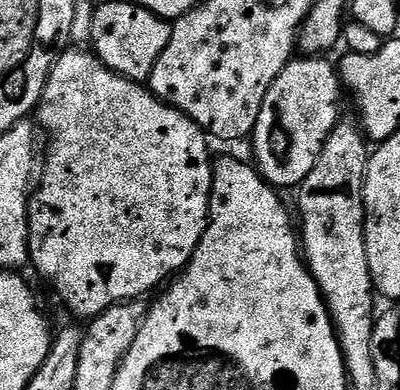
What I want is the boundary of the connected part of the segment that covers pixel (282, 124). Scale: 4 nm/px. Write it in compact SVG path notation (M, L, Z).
M299 56L288 62L287 66L273 80L265 100L261 104L261 116L257 116L253 143L255 142L254 165L266 182L276 188L291 186L297 188L313 172L317 164L317 156L321 156L321 148L325 140L333 132L333 128L341 120L339 101L345 98L342 81L336 63L323 56Z

